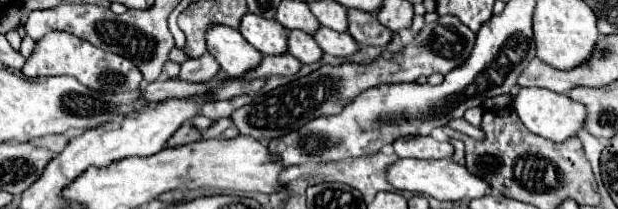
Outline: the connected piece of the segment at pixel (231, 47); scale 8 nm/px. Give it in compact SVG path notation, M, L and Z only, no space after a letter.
M210 27L206 33L208 51L216 57L222 71L230 77L240 77L252 71L252 67L260 65L260 51L256 51L248 41L240 35L240 31L232 27Z

